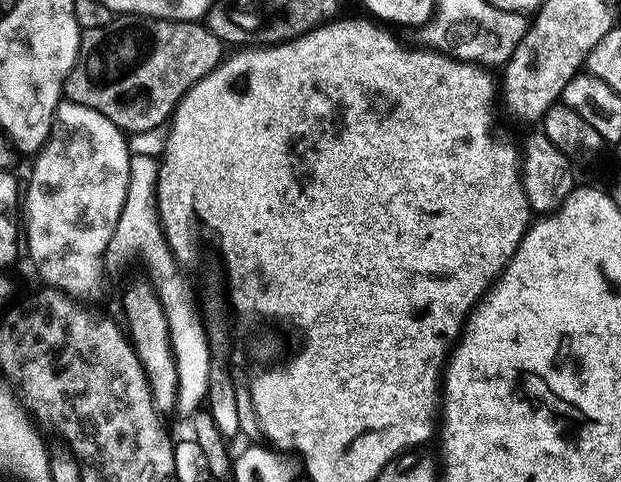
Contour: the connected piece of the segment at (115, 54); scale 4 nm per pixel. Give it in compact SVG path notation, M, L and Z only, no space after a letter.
M115 17L112 18L111 24L101 29L89 29L83 31L79 36L79 52L75 58L73 69L67 75L67 79L63 82L63 94L66 102L76 103L77 105L85 105L89 109L97 109L97 113L101 113L105 117L109 117L109 121L113 121L113 125L117 125L119 130L124 133L132 133L131 131L151 131L154 127L159 127L168 122L171 116L175 114L175 107L179 104L183 94L187 92L199 79L205 78L214 67L218 67L225 58L225 44L210 32L208 27L199 21L184 21L182 19L152 19L150 17Z

